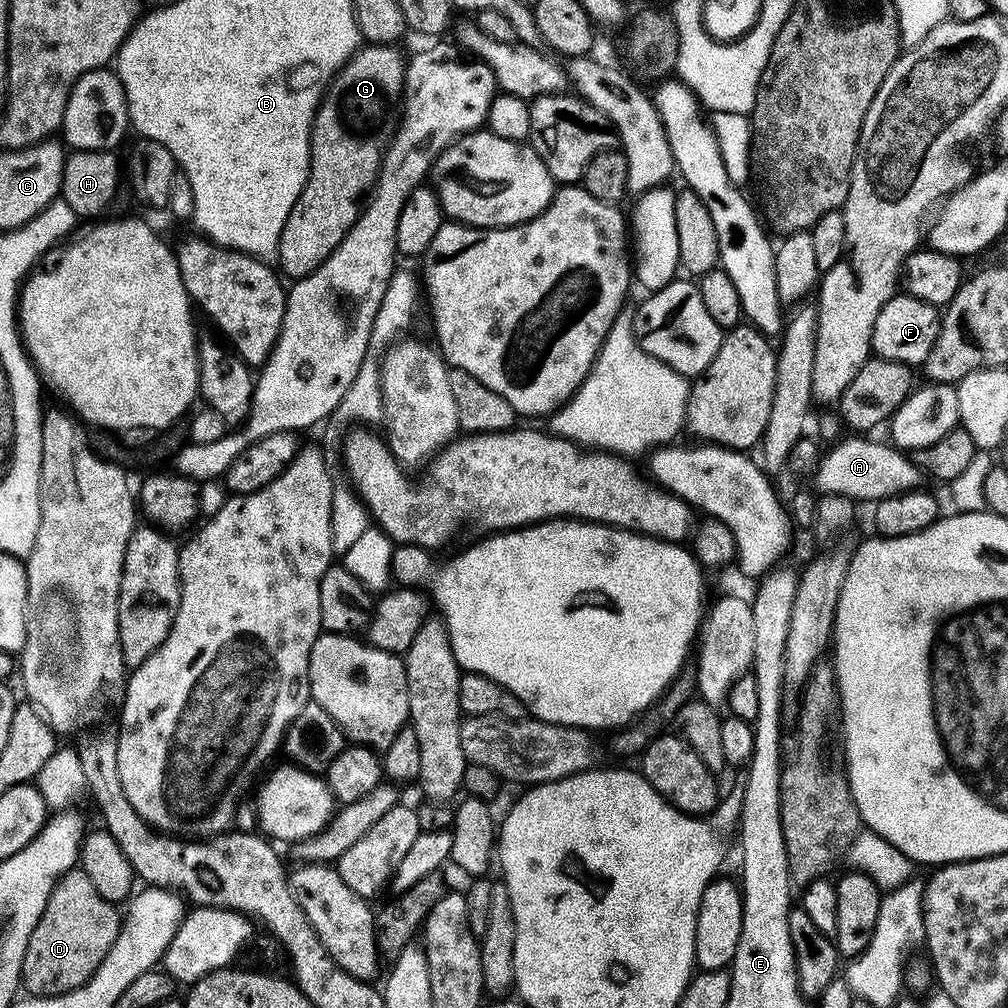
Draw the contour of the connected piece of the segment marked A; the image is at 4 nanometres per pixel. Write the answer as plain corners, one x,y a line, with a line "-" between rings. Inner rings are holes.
852,434
849,437
849,440
841,439
833,443
829,447
833,448
829,450
828,457
826,452
819,461
820,472
828,479
829,493
843,496
853,502
875,502
899,492
911,492
923,485
920,483
926,480
926,476
921,465
915,459
907,460
904,457
907,455
901,449
888,442
879,444
876,440
868,440
872,438
865,438
860,434

